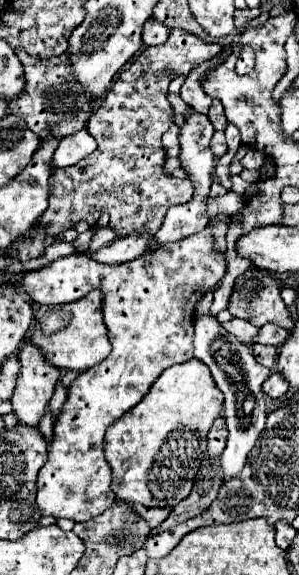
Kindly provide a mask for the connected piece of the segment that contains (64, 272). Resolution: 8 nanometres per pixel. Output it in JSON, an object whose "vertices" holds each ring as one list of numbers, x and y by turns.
{"vertices":[[207,226,201,232,191,234,189,238,183,238,181,242,167,242,155,248,153,252,149,250,143,256,125,264,103,266,101,262,95,262,87,254,71,254,71,256,51,262,45,268,25,274,23,278,25,290,31,296,31,300,39,304,75,302,87,296,91,290,101,290,103,292,103,320,105,320,105,326,109,328,109,338,113,344,111,354,103,362,89,368,87,372,81,372,69,388,67,402,61,410,61,416,55,422,55,436,49,446,49,460,45,462,45,466,39,470,39,476,37,476,37,506,41,514,85,522,103,514,109,506,115,504,117,498,109,486,111,466,103,458,105,430,147,394,153,380,165,368,193,358,195,306,203,298,205,292,213,290,221,282,221,278,225,276,225,268,227,268,227,260,219,250,215,250,211,226]]}

